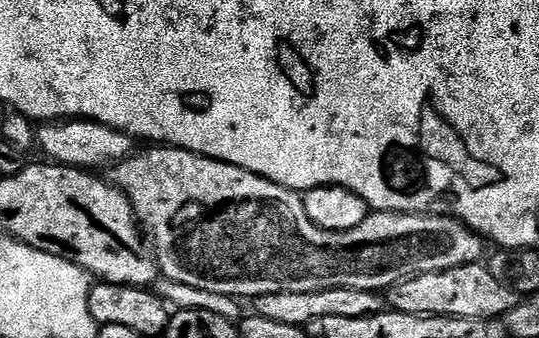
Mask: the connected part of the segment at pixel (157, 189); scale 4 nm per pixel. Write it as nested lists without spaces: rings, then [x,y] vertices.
[[[153,145],[148,149],[150,151],[138,150],[128,159],[112,164],[111,182],[114,187],[118,187],[129,198],[129,204],[133,206],[133,213],[137,217],[144,238],[153,252],[154,259],[157,260],[157,270],[170,283],[191,285],[195,289],[203,289],[207,293],[231,295],[240,297],[242,300],[250,299],[250,301],[256,301],[262,295],[319,293],[323,289],[367,289],[381,293],[404,279],[410,279],[423,273],[439,273],[447,269],[462,267],[468,263],[478,262],[482,258],[480,255],[486,254],[486,244],[481,236],[476,235],[466,223],[460,223],[458,219],[453,219],[450,215],[400,215],[398,211],[379,211],[370,213],[367,221],[363,221],[363,225],[355,225],[355,229],[335,233],[327,229],[319,229],[319,225],[315,225],[311,221],[311,217],[307,217],[307,209],[303,209],[303,198],[298,192],[291,191],[288,187],[278,183],[272,183],[270,179],[265,179],[262,175],[256,175],[247,169],[224,163],[218,159],[209,159],[205,155],[197,155],[194,151],[184,151],[182,147]]]

